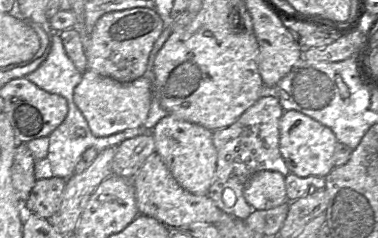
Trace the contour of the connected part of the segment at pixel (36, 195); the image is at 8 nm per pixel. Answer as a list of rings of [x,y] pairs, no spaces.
[[[57,176],[36,180],[26,201],[28,209],[34,214],[50,219],[60,207],[66,180]]]

